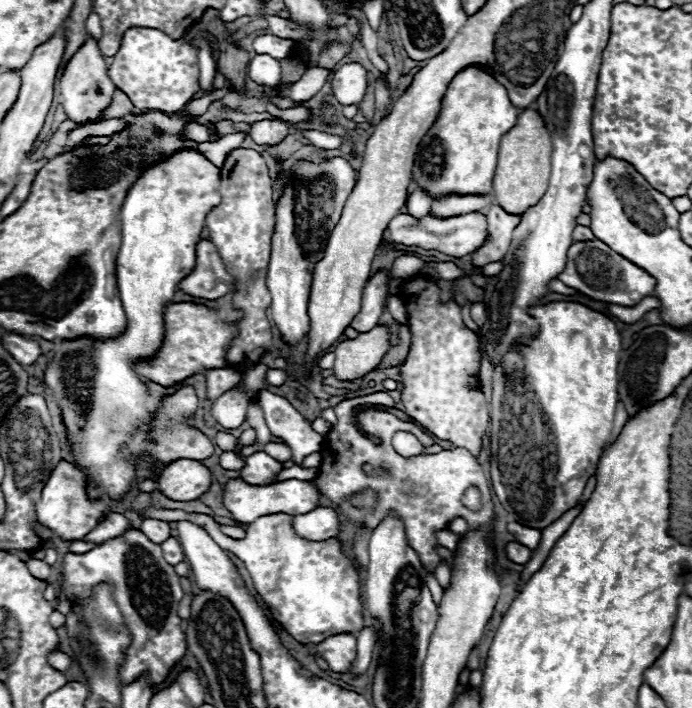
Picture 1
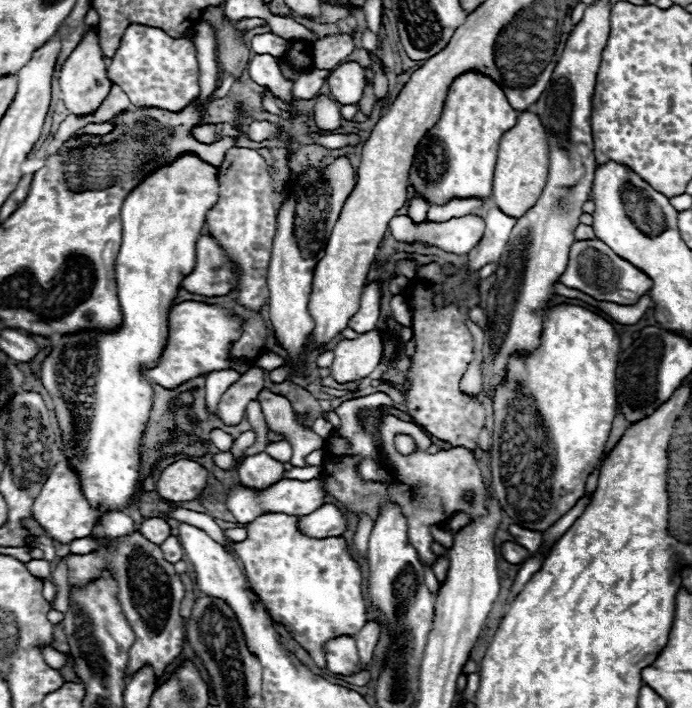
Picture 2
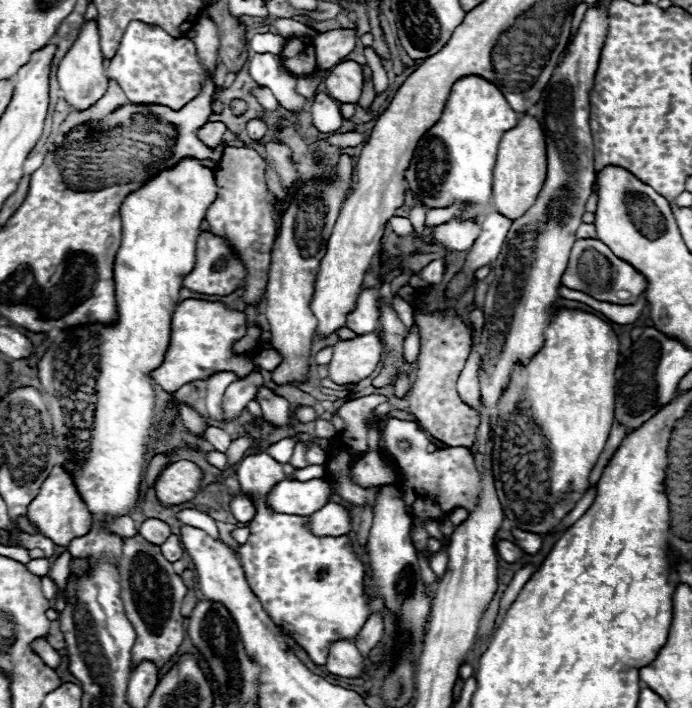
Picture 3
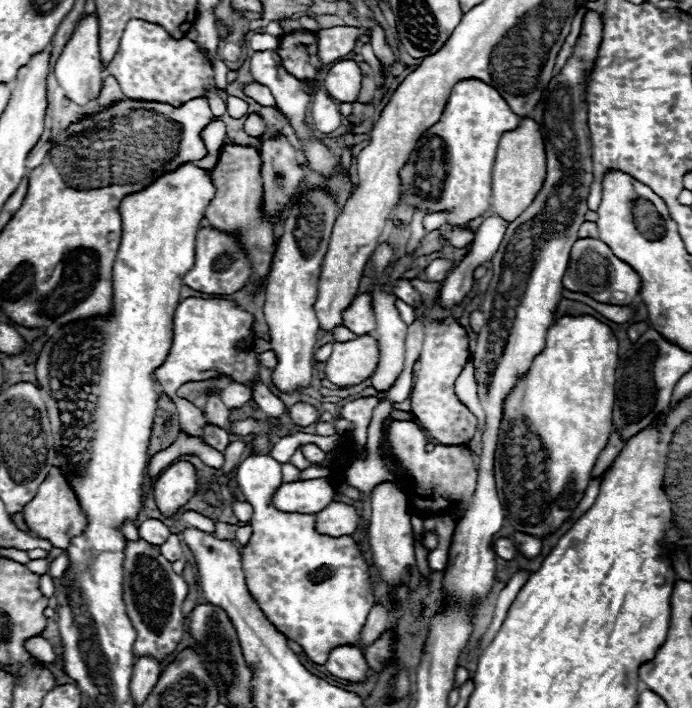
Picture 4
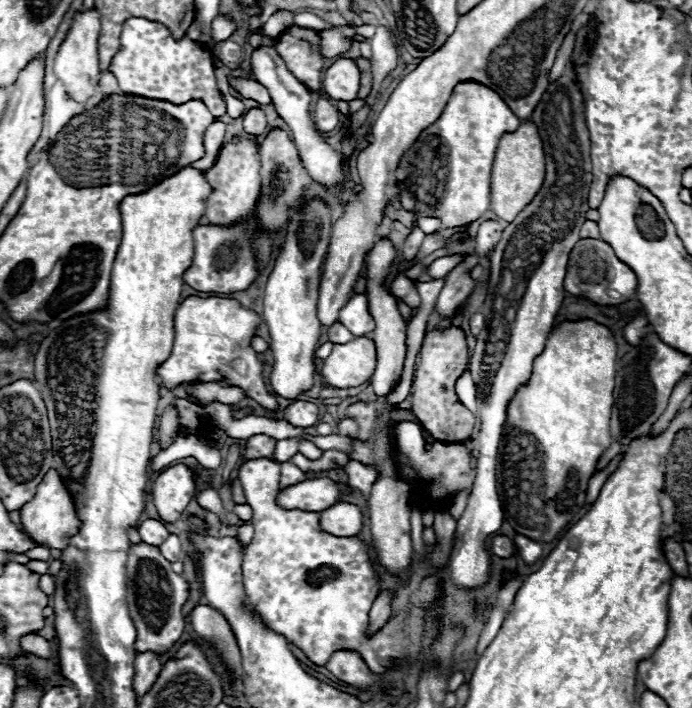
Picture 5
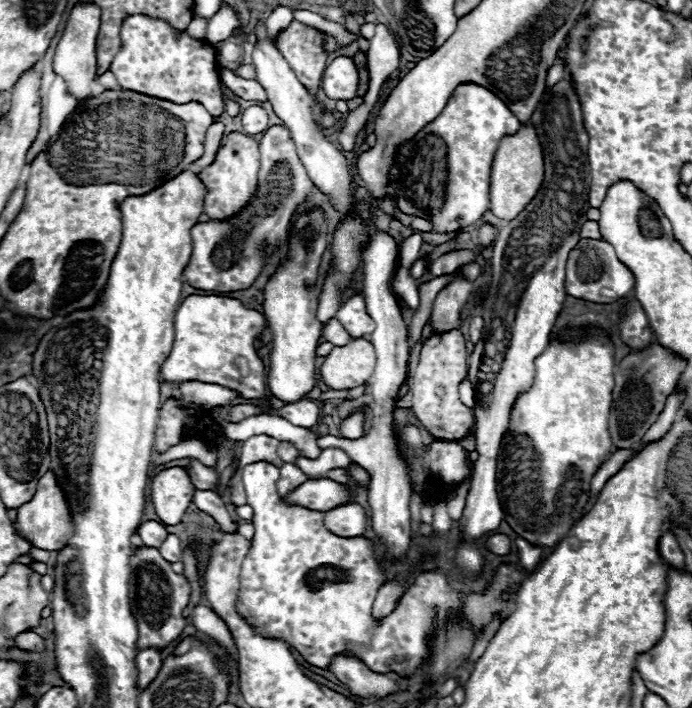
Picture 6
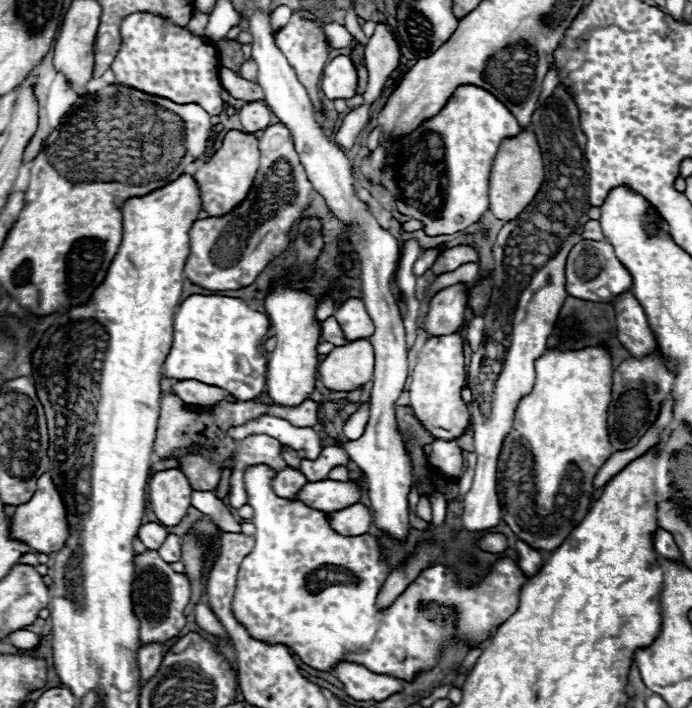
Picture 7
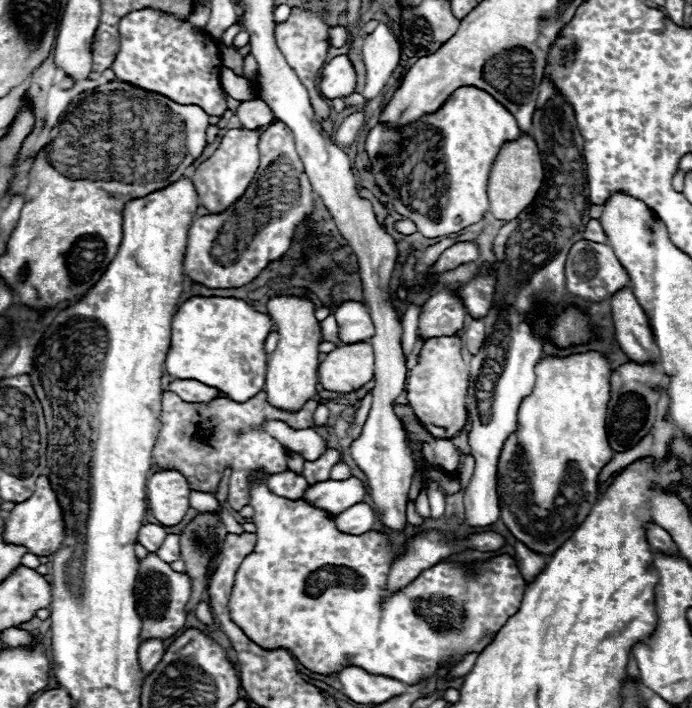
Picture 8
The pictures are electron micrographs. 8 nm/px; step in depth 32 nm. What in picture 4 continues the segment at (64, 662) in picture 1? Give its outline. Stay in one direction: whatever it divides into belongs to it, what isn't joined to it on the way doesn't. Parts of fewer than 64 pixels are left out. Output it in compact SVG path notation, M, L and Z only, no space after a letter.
M32 636L24 642L24 648L36 656L38 660L44 660L44 662L54 662L56 660L56 654L52 650L52 644L48 640L44 640L42 636Z

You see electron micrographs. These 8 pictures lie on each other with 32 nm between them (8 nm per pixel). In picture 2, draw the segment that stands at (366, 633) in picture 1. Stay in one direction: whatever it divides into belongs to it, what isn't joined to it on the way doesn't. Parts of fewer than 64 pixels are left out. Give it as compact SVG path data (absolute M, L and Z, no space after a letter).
M368 620L366 626L354 636L356 638L356 646L358 646L358 654L360 654L362 668L366 668L366 664L370 662L372 650L374 650L374 646L380 640L380 632L382 632L380 622L378 620Z

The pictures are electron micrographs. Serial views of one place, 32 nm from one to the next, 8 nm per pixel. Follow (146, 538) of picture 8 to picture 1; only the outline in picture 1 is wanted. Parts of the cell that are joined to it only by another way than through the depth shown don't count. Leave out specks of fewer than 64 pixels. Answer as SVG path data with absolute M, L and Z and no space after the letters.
M146 518L140 526L140 532L144 532L148 536L148 540L152 540L154 544L162 544L164 540L170 538L170 524L164 520Z

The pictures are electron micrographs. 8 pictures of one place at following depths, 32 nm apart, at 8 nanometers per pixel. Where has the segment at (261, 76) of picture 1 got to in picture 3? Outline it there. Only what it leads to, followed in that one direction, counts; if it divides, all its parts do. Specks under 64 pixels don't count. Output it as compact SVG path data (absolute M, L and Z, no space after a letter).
M270 52L254 54L250 58L250 76L254 78L256 84L262 84L262 86L270 88L272 94L276 96L278 104L286 112L290 112L294 116L300 116L308 98L304 98L296 92L296 82L298 80L284 70L280 56L274 56Z

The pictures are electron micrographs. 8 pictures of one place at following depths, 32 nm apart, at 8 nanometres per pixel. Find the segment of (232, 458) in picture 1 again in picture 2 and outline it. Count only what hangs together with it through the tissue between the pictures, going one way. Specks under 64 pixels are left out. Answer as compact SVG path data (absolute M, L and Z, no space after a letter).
M216 452L216 454L212 454L212 460L222 470L230 470L230 468L236 468L238 466L238 462L234 462L228 452Z

